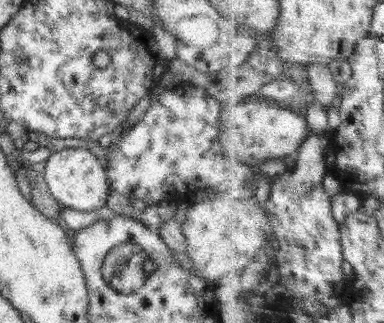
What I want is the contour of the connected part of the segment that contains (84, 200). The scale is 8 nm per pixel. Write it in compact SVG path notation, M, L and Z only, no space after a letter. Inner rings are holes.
M85 146L50 152L50 156L45 160L43 176L47 187L49 187L49 192L63 207L67 206L87 214L105 206L107 198L109 198L107 171L97 156Z

